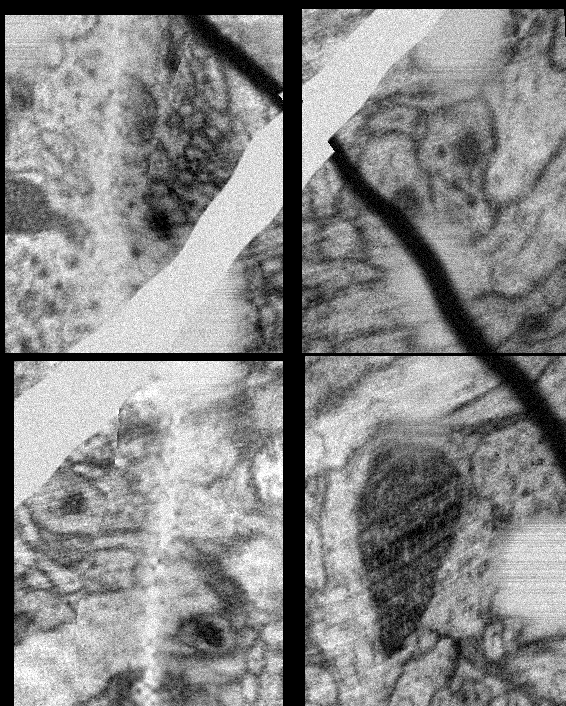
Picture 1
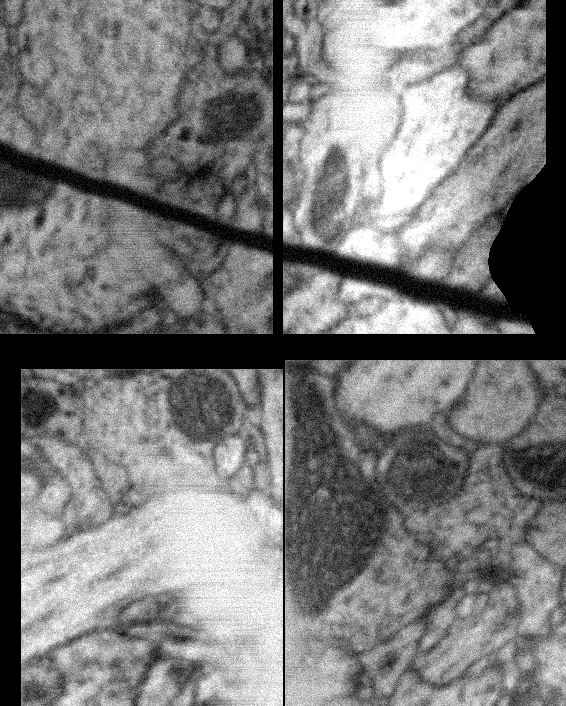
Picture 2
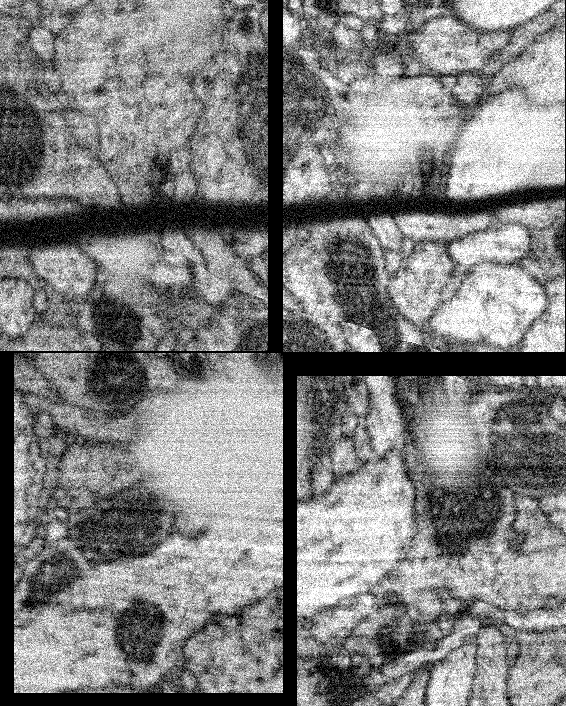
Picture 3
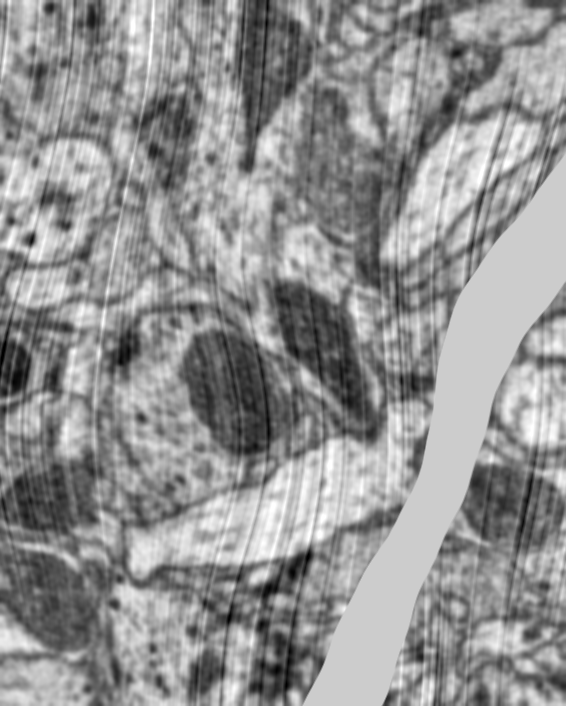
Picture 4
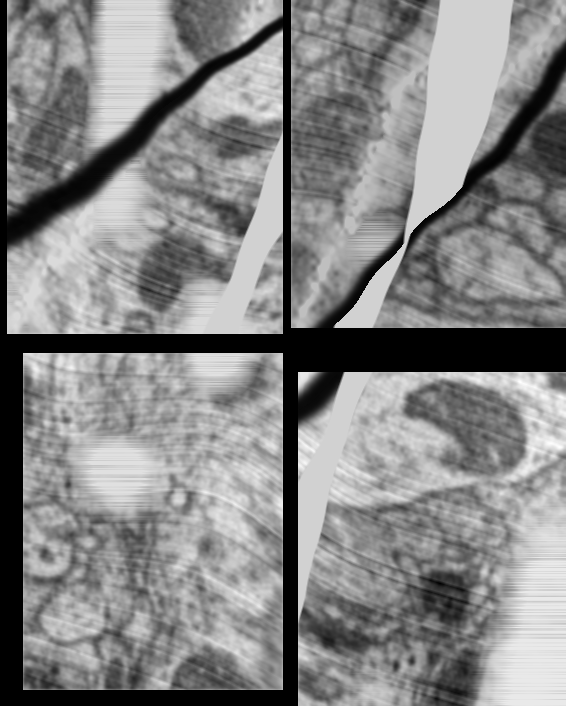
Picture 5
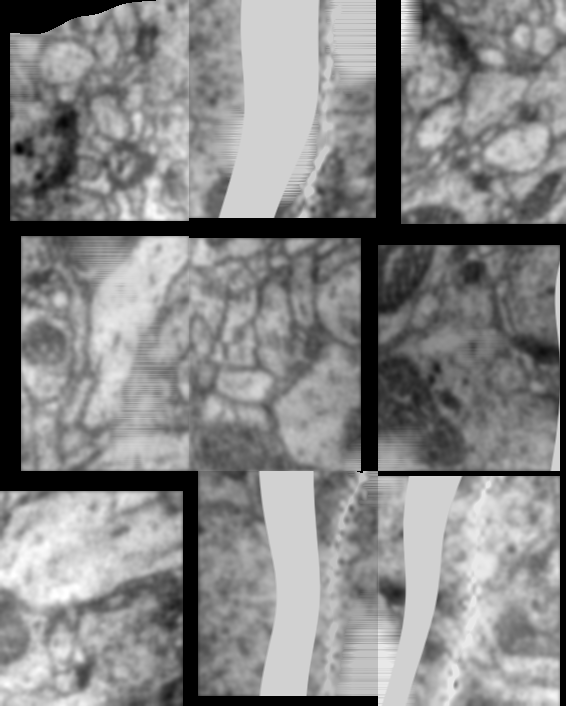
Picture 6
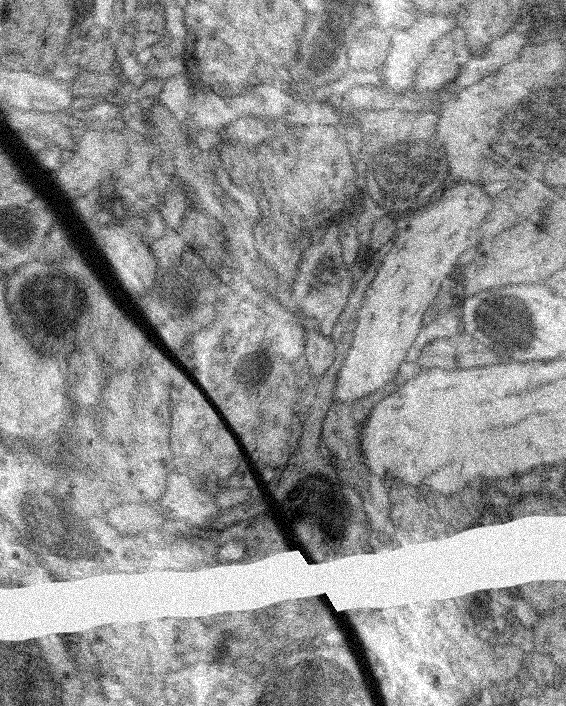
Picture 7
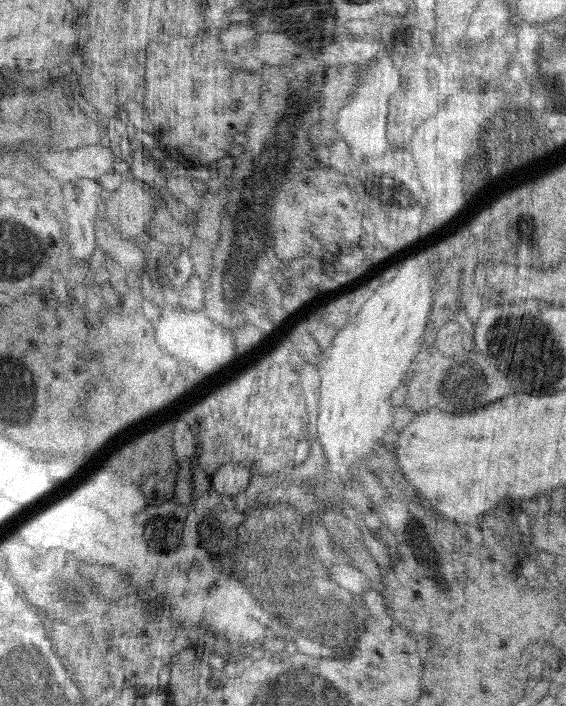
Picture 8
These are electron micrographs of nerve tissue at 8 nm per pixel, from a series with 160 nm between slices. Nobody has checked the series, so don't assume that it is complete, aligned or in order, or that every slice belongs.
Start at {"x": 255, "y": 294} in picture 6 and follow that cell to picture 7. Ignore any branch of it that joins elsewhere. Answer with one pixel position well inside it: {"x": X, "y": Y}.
{"x": 411, "y": 45}

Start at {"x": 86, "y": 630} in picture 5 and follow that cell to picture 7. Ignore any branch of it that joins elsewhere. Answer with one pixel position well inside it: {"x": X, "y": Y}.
{"x": 118, "y": 250}

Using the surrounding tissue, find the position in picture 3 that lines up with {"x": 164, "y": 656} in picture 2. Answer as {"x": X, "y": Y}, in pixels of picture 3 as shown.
{"x": 306, "y": 694}

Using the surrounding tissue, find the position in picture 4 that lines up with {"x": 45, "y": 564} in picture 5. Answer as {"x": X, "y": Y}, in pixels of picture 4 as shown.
{"x": 51, "y": 222}

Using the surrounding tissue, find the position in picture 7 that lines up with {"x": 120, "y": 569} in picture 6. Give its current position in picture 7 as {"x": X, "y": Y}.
{"x": 423, "y": 476}

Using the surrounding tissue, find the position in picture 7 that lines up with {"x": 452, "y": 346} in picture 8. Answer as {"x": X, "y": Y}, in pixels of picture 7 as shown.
{"x": 450, "y": 318}

